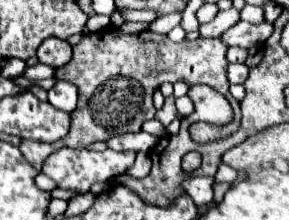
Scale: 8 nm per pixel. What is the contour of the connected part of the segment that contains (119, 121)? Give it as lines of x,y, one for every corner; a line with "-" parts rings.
114,29
84,35
78,45
74,45
74,57
68,65
56,69
56,79
68,79
80,87
80,103
72,111
70,133
55,143
22,141
20,153
26,161
40,171
44,159
58,149
68,146
84,149
96,141
108,141
114,135
140,131
142,123
154,117
152,93
164,83
166,77
188,77
190,85
204,83
220,91
234,109
234,121
230,125
216,126
206,122
195,122
189,128
191,138
198,143
224,139
240,129
240,103
230,95
228,87
228,59
226,45
220,39
204,39
174,43
166,35
156,35
142,31
136,35
118,35

